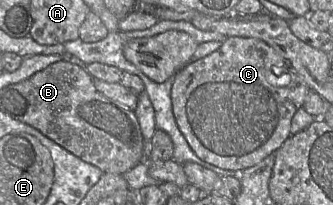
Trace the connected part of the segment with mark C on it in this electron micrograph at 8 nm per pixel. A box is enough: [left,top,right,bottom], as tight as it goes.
[171,37,311,170]

